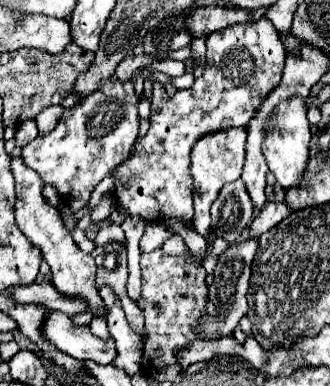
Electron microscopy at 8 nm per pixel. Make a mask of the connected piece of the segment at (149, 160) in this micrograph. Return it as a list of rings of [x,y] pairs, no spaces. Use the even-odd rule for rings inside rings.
[[[268,17],[216,31],[206,37],[206,47],[210,49],[210,59],[206,61],[204,75],[198,77],[190,89],[178,89],[174,95],[168,95],[160,83],[154,85],[150,129],[146,137],[134,145],[130,159],[116,169],[118,181],[114,193],[120,205],[144,221],[192,221],[192,143],[196,143],[200,135],[218,131],[220,127],[246,127],[256,107],[280,83],[286,49]]]

